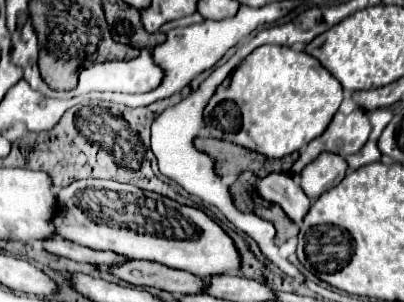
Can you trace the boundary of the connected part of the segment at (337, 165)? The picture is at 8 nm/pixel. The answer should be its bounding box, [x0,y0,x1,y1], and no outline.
[300,153,348,199]

